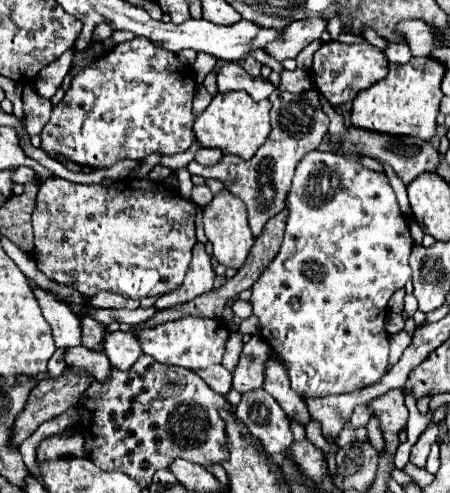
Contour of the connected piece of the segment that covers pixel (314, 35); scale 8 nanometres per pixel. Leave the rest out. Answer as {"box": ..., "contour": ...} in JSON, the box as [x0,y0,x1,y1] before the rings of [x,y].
{"box":[266,17,328,61],"contour":[[[306,17],[306,19],[292,21],[284,29],[284,33],[288,33],[288,37],[284,37],[284,41],[276,41],[276,45],[268,45],[266,51],[276,61],[296,57],[304,47],[308,47],[314,39],[318,39],[322,35],[322,31],[326,29],[326,23],[328,21],[324,17]]]}

